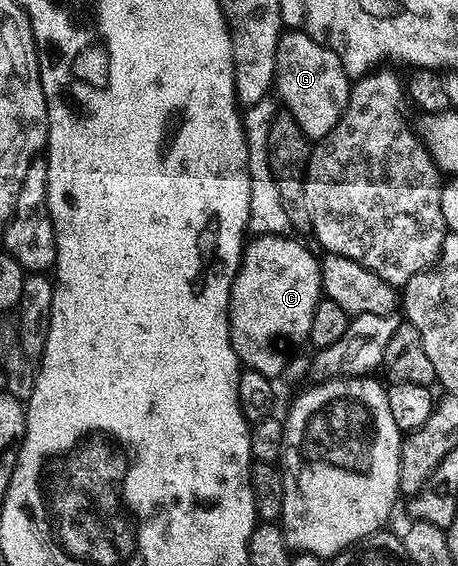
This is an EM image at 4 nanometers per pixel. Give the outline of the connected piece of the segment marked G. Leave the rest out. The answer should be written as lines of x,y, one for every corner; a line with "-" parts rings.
287,29
276,48
276,72
273,89
282,97
281,105
300,124
304,136
317,140
328,136
344,116
352,79
344,72
336,52
324,48
312,36

